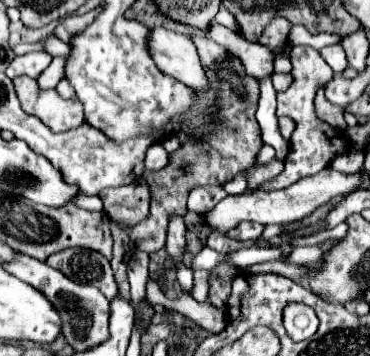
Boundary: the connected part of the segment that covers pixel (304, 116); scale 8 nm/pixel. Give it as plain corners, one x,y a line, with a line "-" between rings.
292,47
290,51
290,61
292,61
292,77
294,77
294,83
278,93
278,109
276,109
276,115
286,115
290,117
294,123
296,123
296,129
292,133
292,149
284,161
284,171
274,177
272,181
264,183
260,189
264,191
270,191
270,189
282,189
282,187
288,187
292,183
296,183
298,179
306,177
306,175
314,175
318,173
320,169
328,167
338,155
346,153
348,151
348,143
346,143
346,137
342,135
342,131
338,129
332,129
330,125
324,125
324,121
320,121
316,117
316,111
314,111
314,95
316,95
316,89
320,89
320,85
326,85
330,79
332,79
332,69
326,65
326,61
320,57
318,51
314,51
312,47

